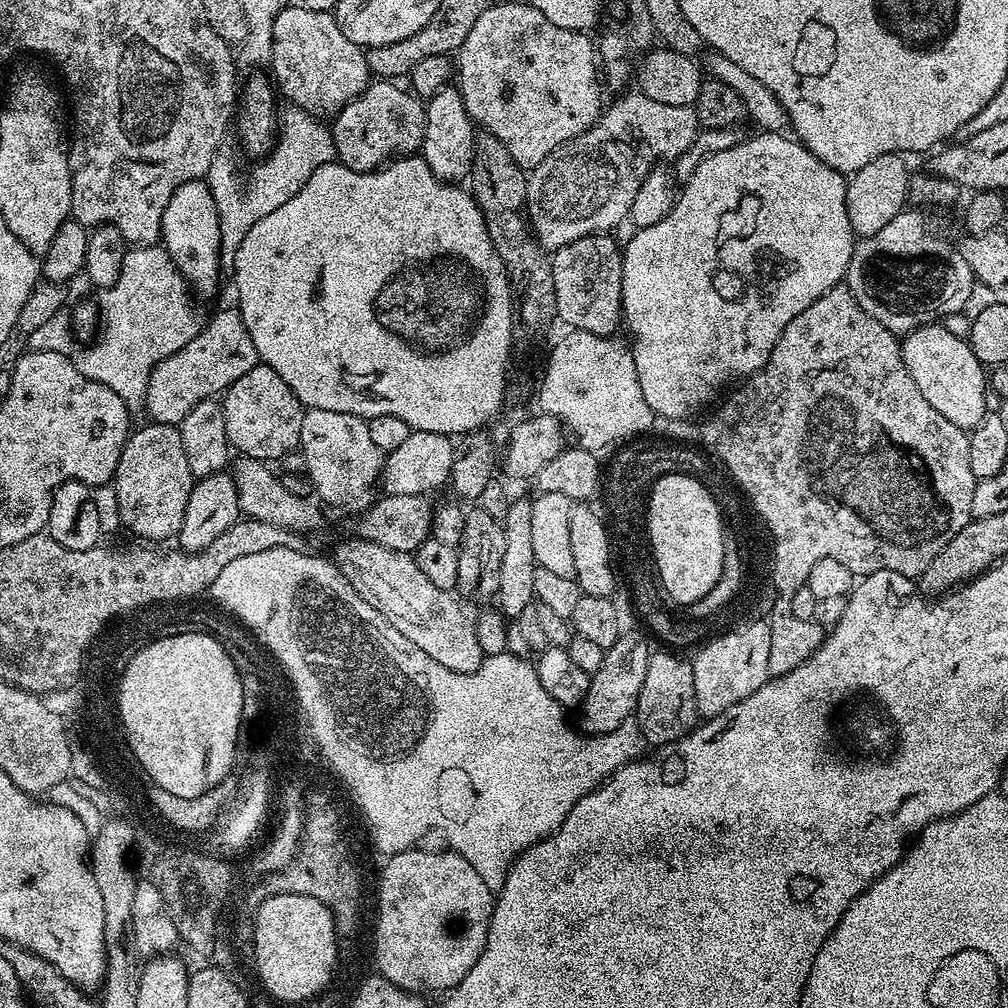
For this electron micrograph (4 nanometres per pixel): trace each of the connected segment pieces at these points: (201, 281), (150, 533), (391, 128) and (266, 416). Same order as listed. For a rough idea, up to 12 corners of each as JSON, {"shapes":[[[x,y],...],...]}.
{"shapes":[[[203,179],[174,190],[159,239],[197,297],[220,284],[220,215]],[[148,422],[114,477],[123,527],[177,537],[193,483],[177,425]],[[377,79],[336,113],[339,163],[375,172],[423,149],[425,101]],[[268,364],[223,393],[240,456],[297,451],[305,407]]]}

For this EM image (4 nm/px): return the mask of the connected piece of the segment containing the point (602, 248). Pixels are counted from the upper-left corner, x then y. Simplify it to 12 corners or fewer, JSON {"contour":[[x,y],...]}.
{"contour":[[619,243],[553,251],[556,317],[611,337],[623,319]]}

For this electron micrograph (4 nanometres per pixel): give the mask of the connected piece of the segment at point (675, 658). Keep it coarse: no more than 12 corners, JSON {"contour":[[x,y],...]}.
{"contour":[[653,651],[634,719],[652,746],[697,727],[692,665]]}

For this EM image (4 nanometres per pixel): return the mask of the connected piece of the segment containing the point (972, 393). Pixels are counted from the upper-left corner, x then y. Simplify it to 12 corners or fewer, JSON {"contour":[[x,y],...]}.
{"contour":[[937,322],[907,333],[904,365],[930,405],[971,430],[986,368]]}

